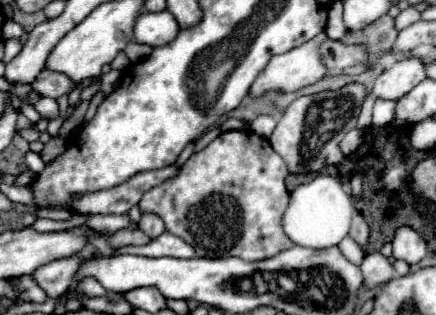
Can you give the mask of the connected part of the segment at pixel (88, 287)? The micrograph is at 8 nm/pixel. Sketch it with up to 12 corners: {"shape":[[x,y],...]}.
{"shape":[[84,279],[74,291],[84,297],[102,297],[106,289],[96,279]]}

